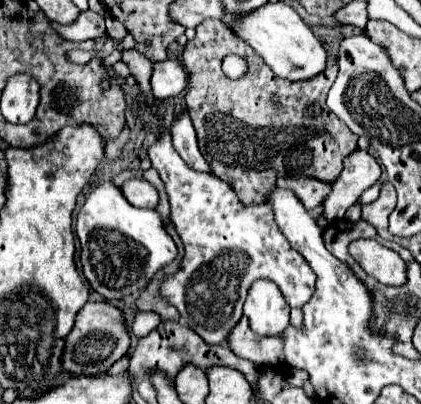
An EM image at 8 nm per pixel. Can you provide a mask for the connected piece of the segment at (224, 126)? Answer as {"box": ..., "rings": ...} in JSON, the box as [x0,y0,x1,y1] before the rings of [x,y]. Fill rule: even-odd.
{"box":[183,21,365,205],"rings":[[[203,21],[197,27],[195,39],[183,49],[183,65],[189,71],[191,83],[185,95],[189,117],[197,131],[197,141],[203,157],[211,165],[213,173],[231,185],[239,201],[245,205],[263,203],[265,195],[273,189],[277,177],[317,177],[321,181],[335,181],[343,171],[343,159],[357,149],[357,135],[339,121],[335,113],[325,105],[327,91],[337,75],[337,45],[347,35],[365,33],[357,27],[323,27],[311,25],[315,35],[325,45],[329,61],[325,73],[311,77],[309,81],[285,81],[273,73],[261,73],[249,69],[243,79],[229,79],[221,71],[221,61],[233,49],[241,49],[239,37],[235,37],[221,21]],[[275,93],[281,101],[281,109],[267,105],[269,95]],[[299,131],[311,133],[311,137],[297,137]]]}

